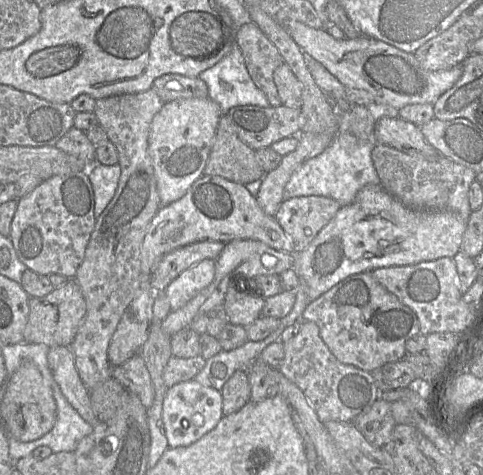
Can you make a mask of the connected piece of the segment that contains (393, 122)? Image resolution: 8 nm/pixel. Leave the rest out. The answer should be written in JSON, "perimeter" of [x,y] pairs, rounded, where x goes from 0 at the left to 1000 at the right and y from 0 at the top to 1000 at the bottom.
{"perimeter":[[[789,246],[776,257],[776,293],[857,328],[905,337],[913,324],[880,293],[870,267],[828,246]]]}

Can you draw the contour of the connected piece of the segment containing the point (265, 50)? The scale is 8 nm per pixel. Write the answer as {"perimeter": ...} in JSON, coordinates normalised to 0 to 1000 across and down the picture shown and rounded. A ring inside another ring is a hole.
{"perimeter":[[[520,44],[503,48],[493,59],[489,93],[499,105],[520,166],[549,196],[559,223],[582,223],[565,168],[567,147],[588,131],[573,99]]]}

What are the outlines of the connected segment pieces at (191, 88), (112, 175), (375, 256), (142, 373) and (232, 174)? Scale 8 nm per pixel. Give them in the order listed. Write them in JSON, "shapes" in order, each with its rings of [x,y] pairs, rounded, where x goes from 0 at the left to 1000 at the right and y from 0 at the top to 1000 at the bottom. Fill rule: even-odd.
{"shapes":[[[[340,156],[321,166],[315,185],[340,217],[366,208],[433,204],[429,177],[412,162]]],[[[195,345],[184,349],[180,368],[193,394],[195,453],[199,459],[232,421],[251,368],[248,347]]],[[[789,389],[752,394],[729,429],[708,434],[694,457],[656,493],[638,520],[611,535],[609,568],[634,600],[640,636],[656,629],[712,587],[783,564],[859,558],[917,541],[938,543],[952,526],[967,463],[932,444],[859,442],[839,434]]],[[[280,743],[251,768],[228,768],[228,792],[269,829],[282,832],[302,859],[313,855],[319,840],[319,817],[290,743]]],[[[460,240],[453,251],[422,366],[458,371],[474,381],[503,389],[542,377],[549,366],[532,337],[530,316],[516,309],[495,291],[476,248],[468,240]]]]}

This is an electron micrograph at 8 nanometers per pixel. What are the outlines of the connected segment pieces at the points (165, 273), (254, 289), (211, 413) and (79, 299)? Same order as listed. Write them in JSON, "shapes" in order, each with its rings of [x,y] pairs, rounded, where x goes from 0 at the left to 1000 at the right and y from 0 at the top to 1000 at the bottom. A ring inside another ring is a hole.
{"shapes":[[[[422,505],[346,533],[315,577],[315,604],[323,615],[340,615],[348,600],[385,566],[422,545],[447,547],[466,514],[458,507]]],[[[526,587],[480,594],[462,636],[474,678],[505,688],[513,688],[540,665],[547,642],[549,627]]],[[[402,796],[348,815],[337,840],[335,886],[352,943],[391,939],[439,905],[464,876],[458,823],[416,811]]],[[[153,587],[116,604],[91,625],[60,625],[60,663],[50,693],[50,720],[89,722],[101,731],[143,731],[178,659],[178,636]]]]}

